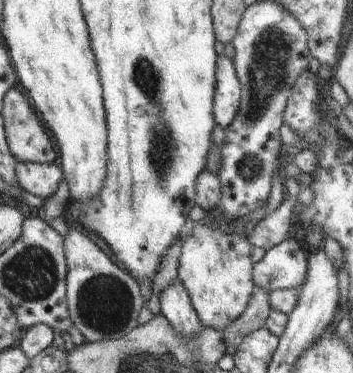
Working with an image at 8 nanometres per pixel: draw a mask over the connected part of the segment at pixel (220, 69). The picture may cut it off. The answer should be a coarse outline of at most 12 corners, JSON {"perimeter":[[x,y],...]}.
{"perimeter":[[218,56],[213,117],[228,128],[242,87],[234,62]]}

